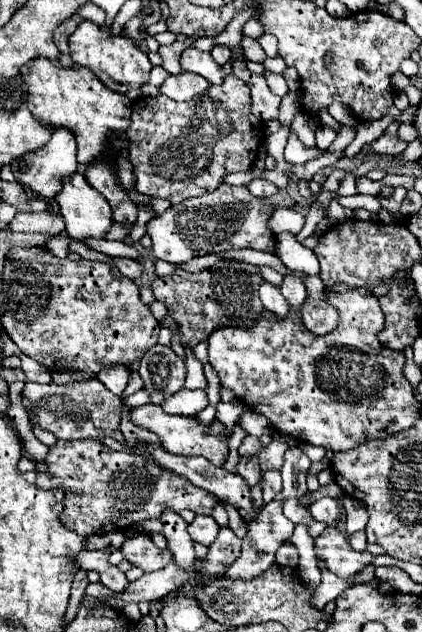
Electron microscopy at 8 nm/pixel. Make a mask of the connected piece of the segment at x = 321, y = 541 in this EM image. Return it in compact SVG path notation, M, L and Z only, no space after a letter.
M337 527L323 529L323 533L315 539L315 551L323 555L327 569L341 579L349 579L365 565L373 563L373 555L369 551L355 551Z

